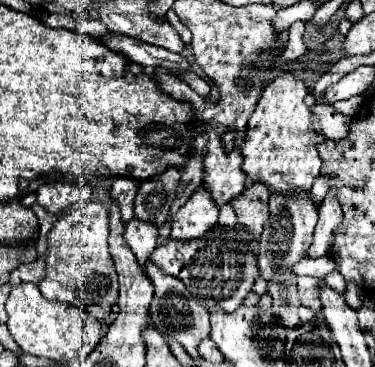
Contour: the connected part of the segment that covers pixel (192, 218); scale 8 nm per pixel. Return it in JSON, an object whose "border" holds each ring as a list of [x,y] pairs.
{"border":[[[200,186],[188,198],[188,202],[174,214],[170,238],[180,242],[204,238],[218,224],[218,210],[220,208],[212,204],[212,198]]]}

